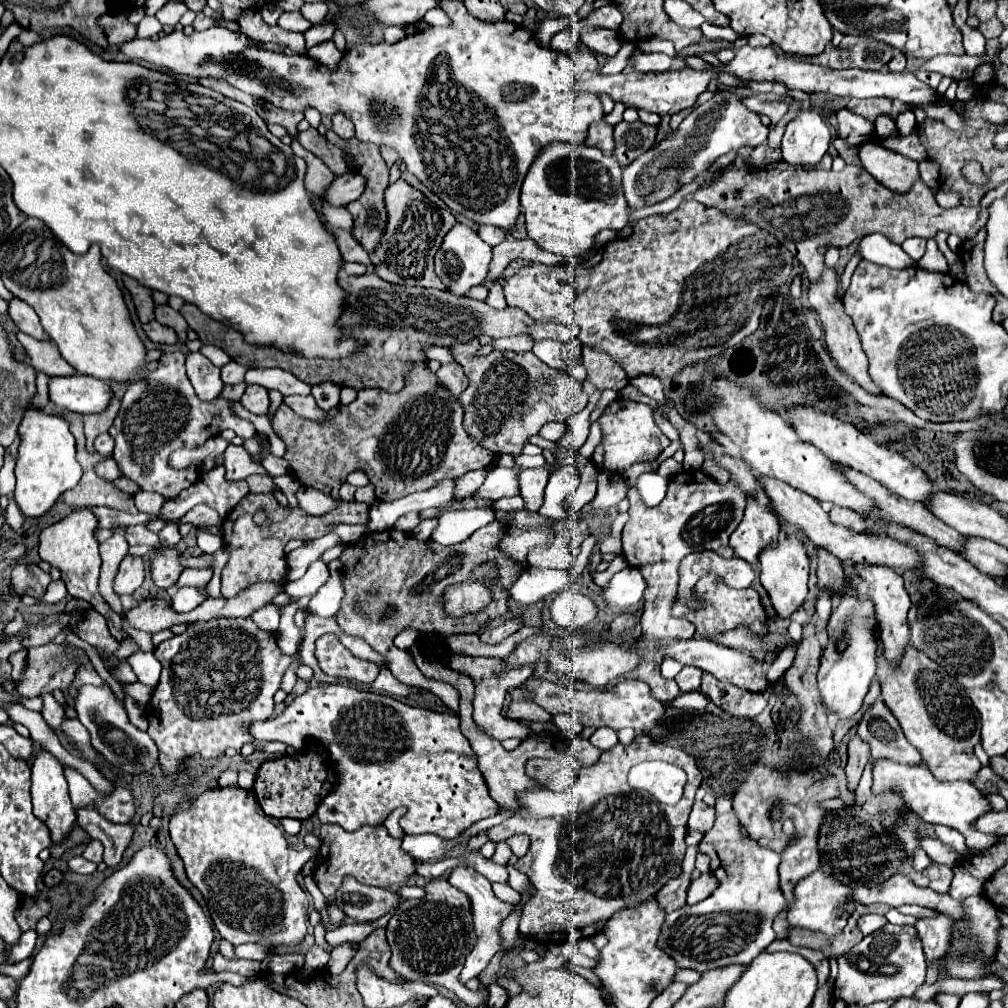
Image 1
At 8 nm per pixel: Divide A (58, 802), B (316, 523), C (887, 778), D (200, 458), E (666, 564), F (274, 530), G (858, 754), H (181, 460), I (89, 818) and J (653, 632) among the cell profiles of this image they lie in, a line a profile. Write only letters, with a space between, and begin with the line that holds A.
A
B F
C
D H
E J
G
I

